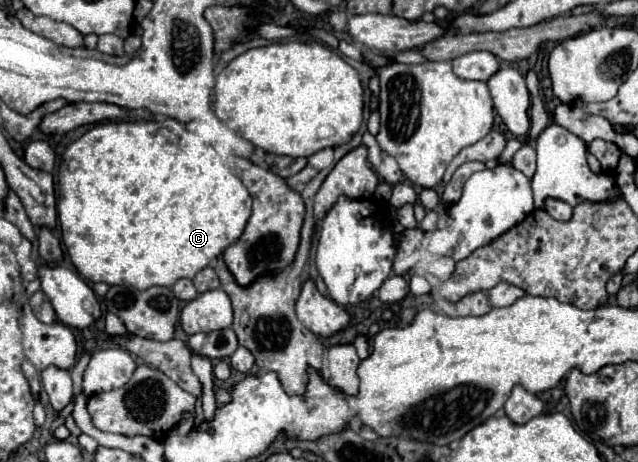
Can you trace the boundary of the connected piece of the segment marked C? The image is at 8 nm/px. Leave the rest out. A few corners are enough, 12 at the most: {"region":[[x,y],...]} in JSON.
{"region":[[174,118],[72,142],[76,270],[138,290],[238,242],[252,196]]}

